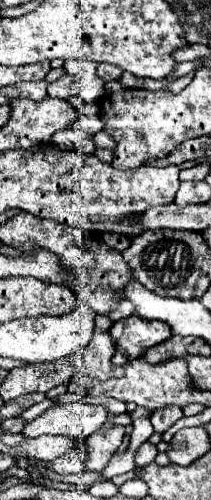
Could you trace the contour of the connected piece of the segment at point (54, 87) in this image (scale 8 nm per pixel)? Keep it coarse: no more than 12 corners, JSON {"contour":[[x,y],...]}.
{"contour":[[73,75],[49,83],[47,93],[51,97],[69,99],[77,93]]}

